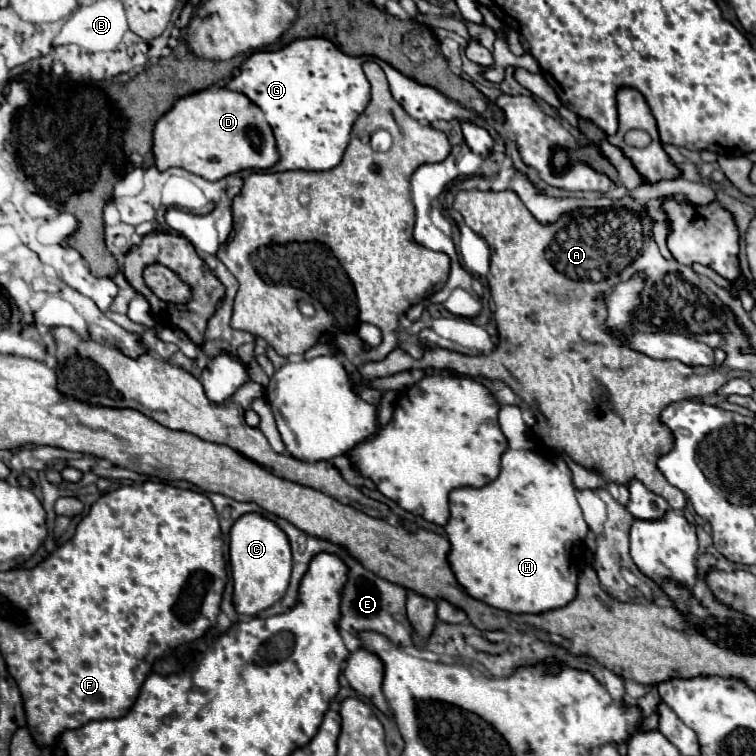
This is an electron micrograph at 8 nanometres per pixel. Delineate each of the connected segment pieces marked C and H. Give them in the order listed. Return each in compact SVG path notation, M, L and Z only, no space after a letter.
M260 513L242 515L230 529L230 567L234 577L234 605L240 615L258 615L272 607L284 597L292 571L292 549L286 533Z
M500 405L498 421L510 443L510 449L502 455L500 475L486 487L460 487L450 493L450 521L446 533L452 543L452 571L456 571L456 579L468 587L474 599L487 605L512 613L544 613L564 607L576 597L576 577L588 525L576 501L566 461L552 449L548 449L548 459L542 453L522 449L538 447L538 441L526 433L522 409L516 405Z

